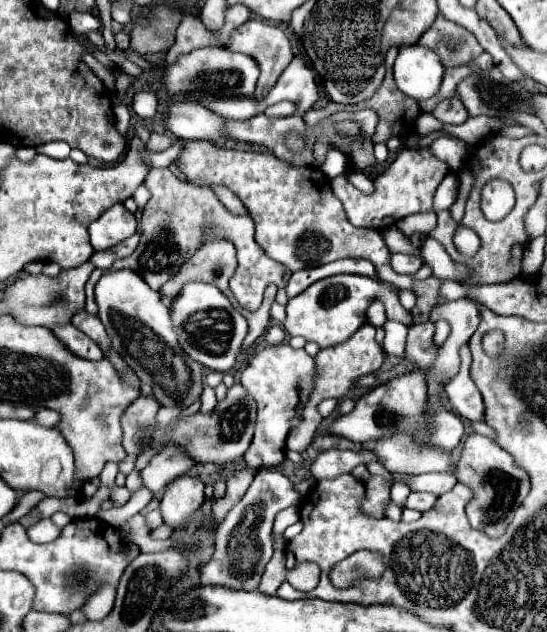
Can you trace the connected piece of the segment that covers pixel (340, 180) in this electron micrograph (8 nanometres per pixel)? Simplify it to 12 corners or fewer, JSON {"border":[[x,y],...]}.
{"border":[[403,147],[373,179],[329,179],[356,227],[433,211],[449,167],[429,147]]}

